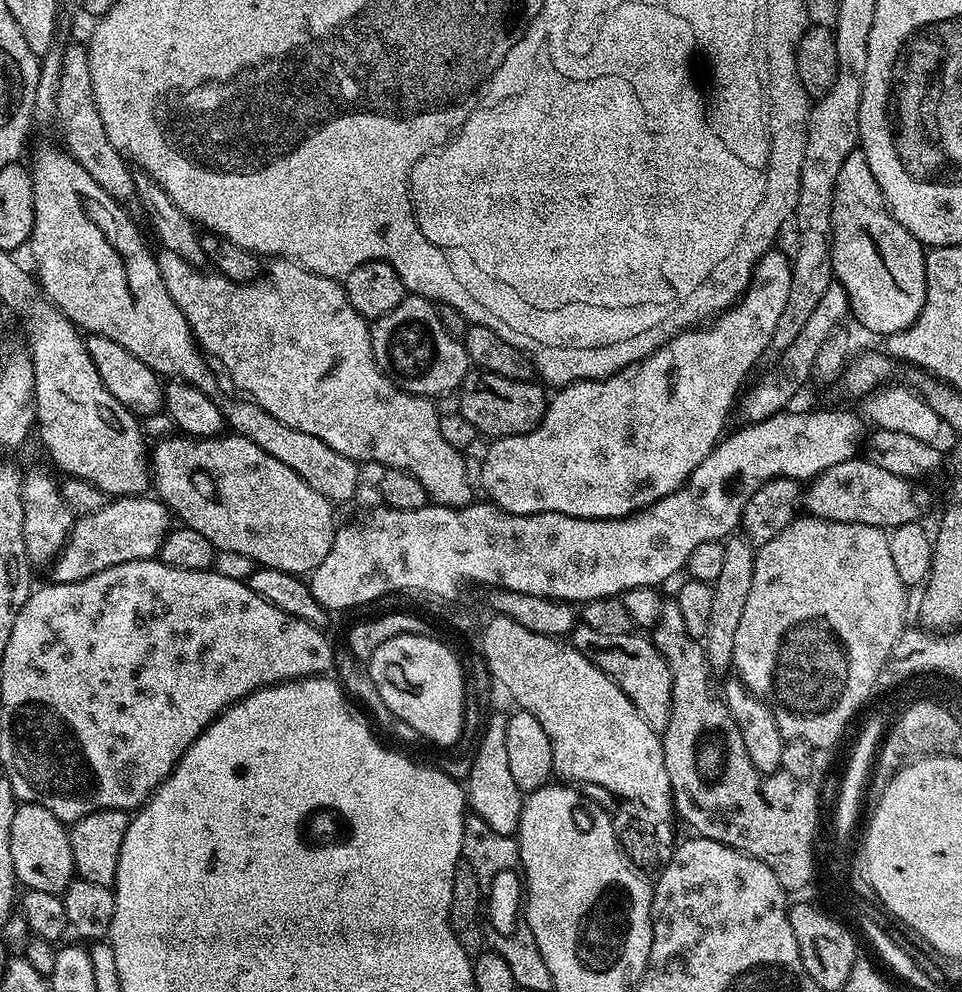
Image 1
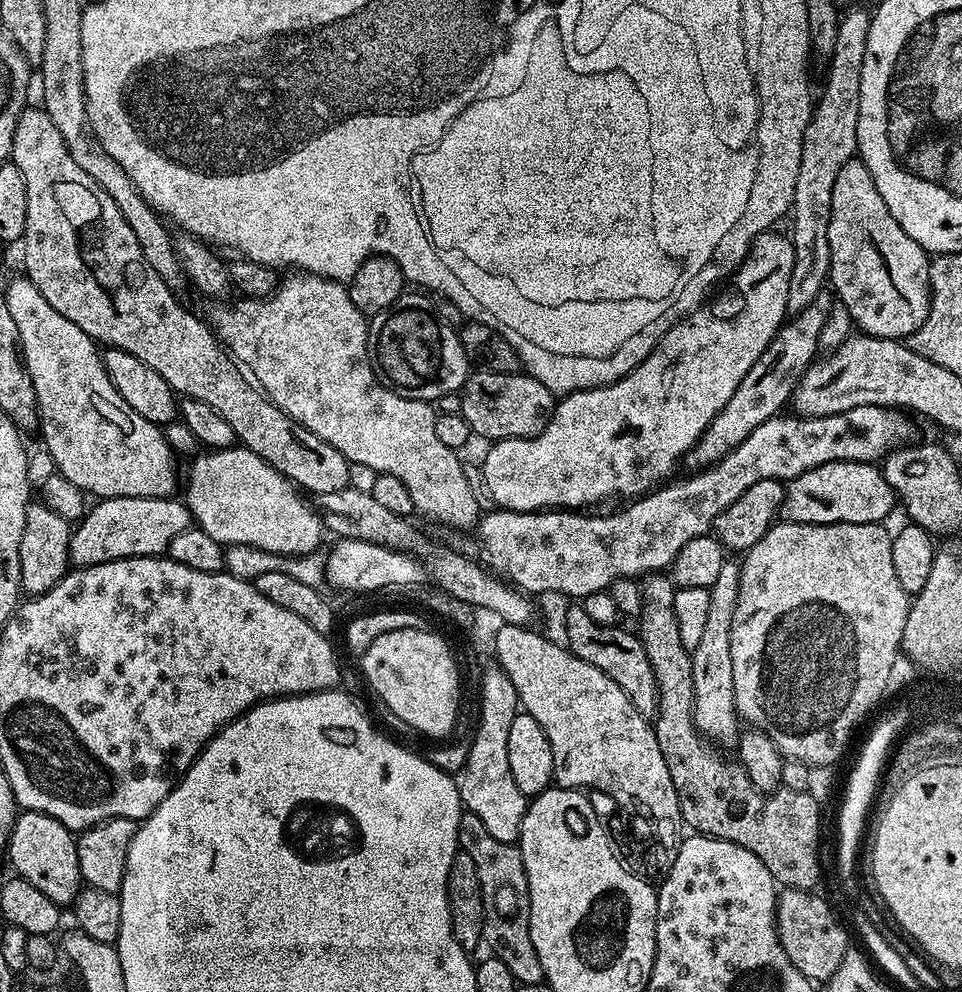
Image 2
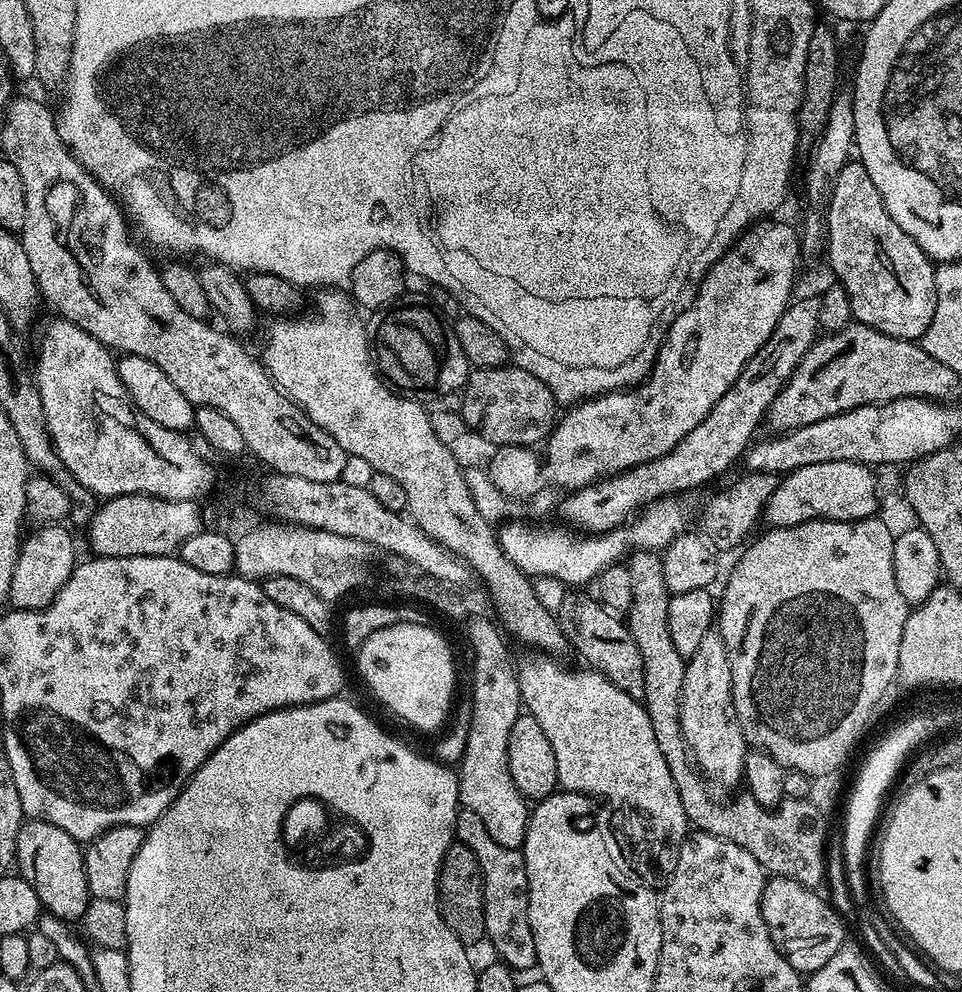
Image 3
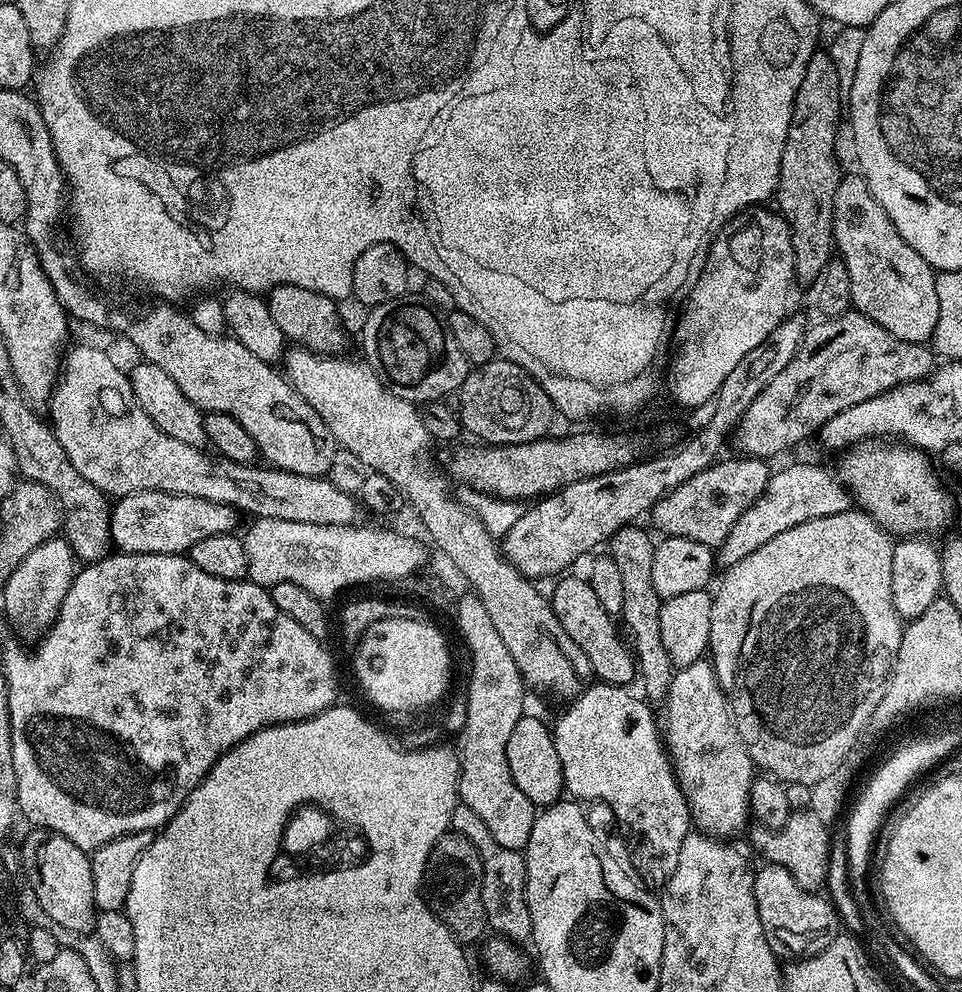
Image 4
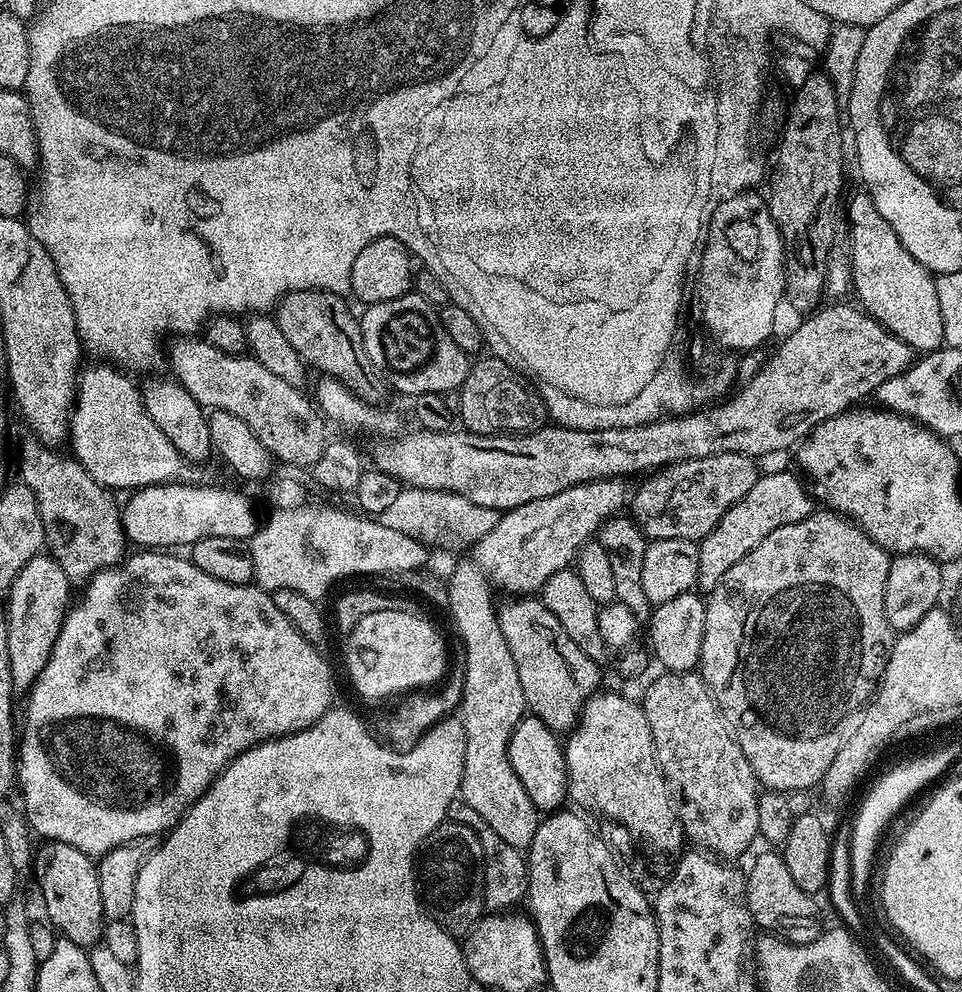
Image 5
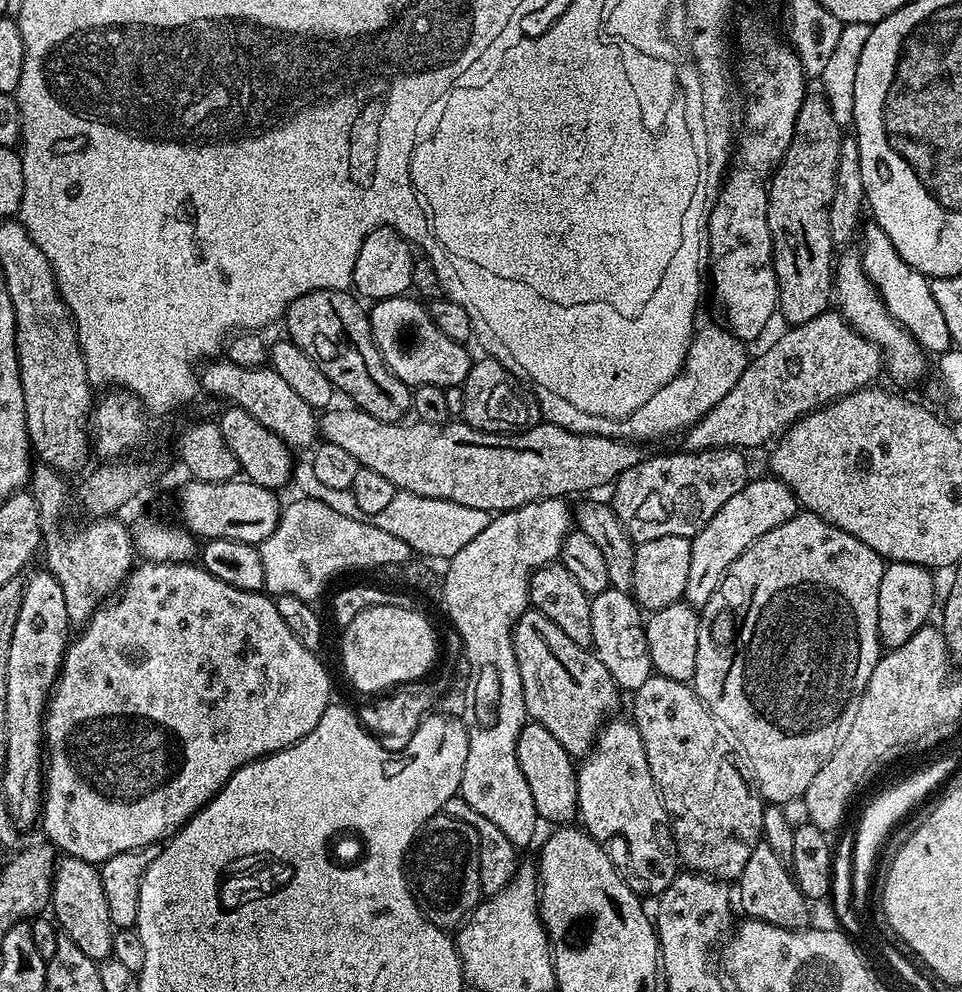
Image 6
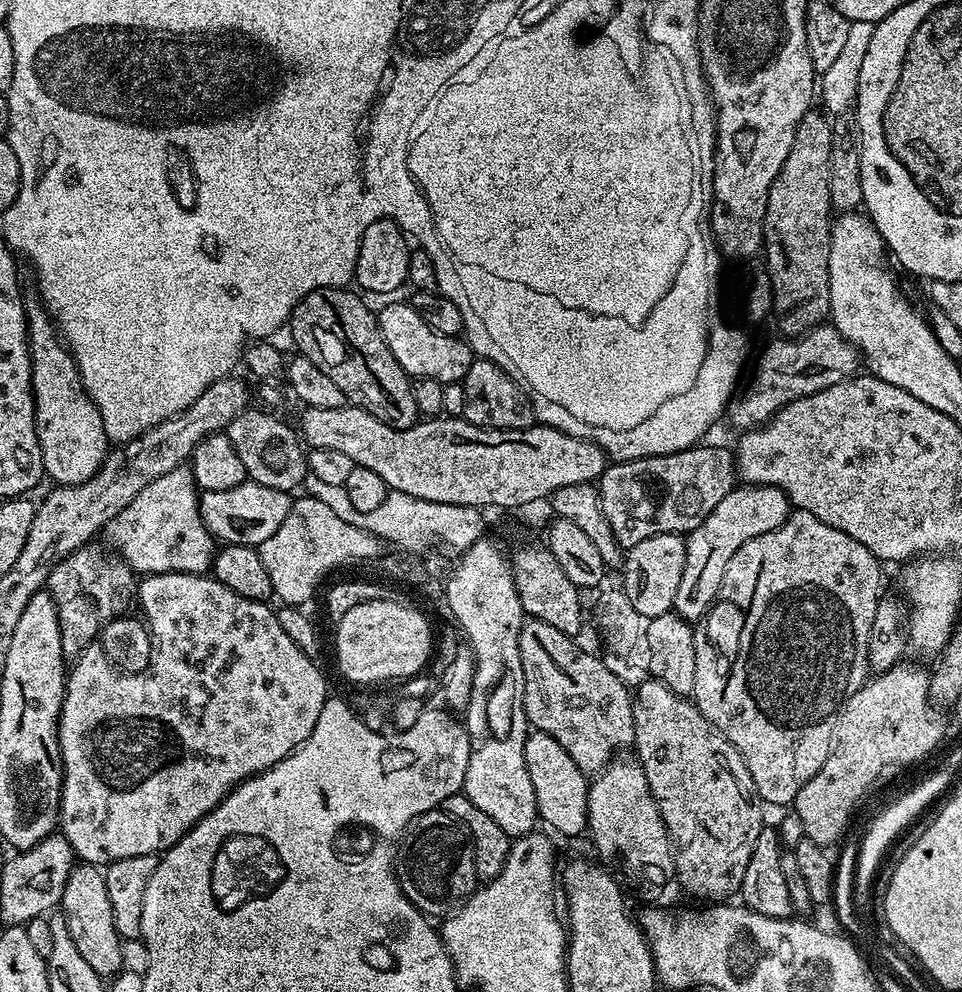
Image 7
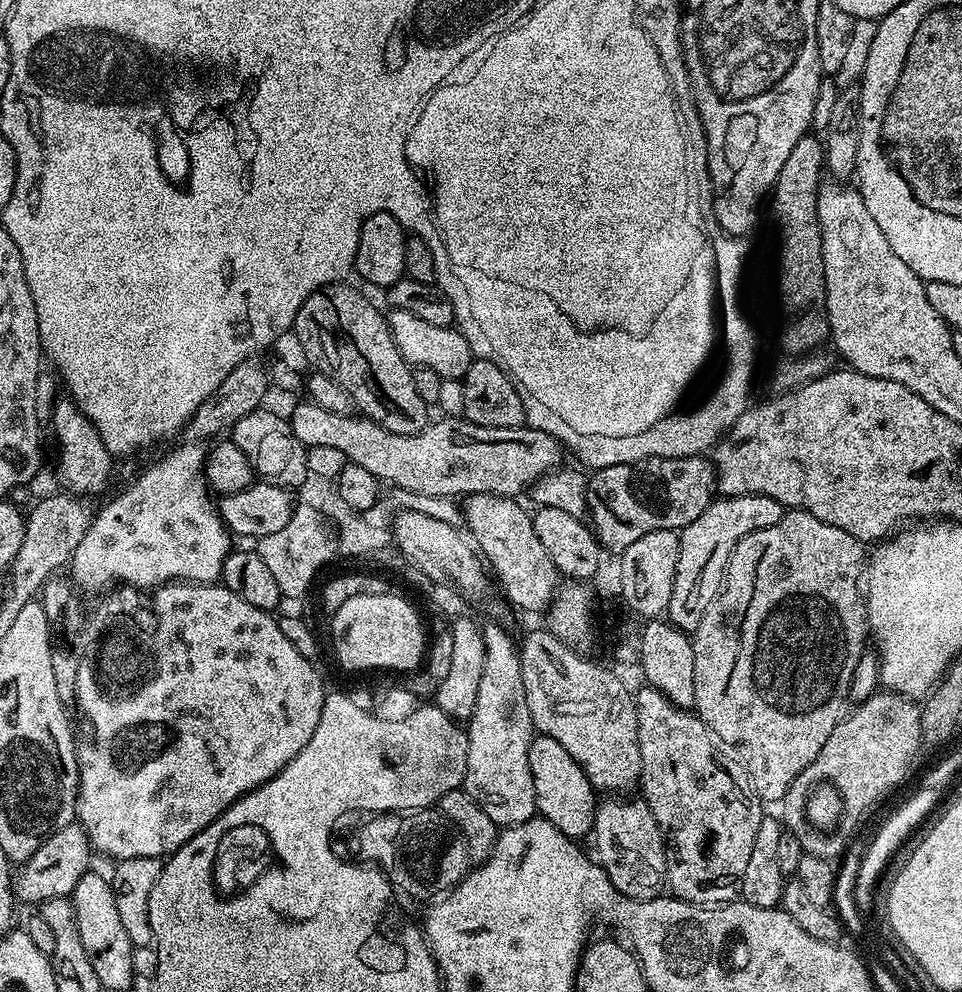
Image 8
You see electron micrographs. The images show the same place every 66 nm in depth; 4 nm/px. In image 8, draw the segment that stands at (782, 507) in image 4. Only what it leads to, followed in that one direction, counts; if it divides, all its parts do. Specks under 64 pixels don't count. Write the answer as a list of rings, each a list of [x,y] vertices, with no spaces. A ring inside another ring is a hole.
[[[766,494],[720,496],[713,499],[712,504],[706,506],[706,510],[702,510],[702,514],[698,514],[698,518],[694,518],[694,522],[679,529],[678,570],[674,574],[674,590],[670,590],[670,606],[666,613],[668,623],[673,624],[675,628],[682,629],[683,632],[696,633],[704,617],[704,611],[710,607],[712,601],[720,593],[724,582],[724,572],[728,568],[728,559],[734,546],[738,546],[738,542],[742,542],[742,538],[746,538],[746,534],[754,534],[754,530],[766,530],[766,526],[774,526],[774,522],[778,522],[784,517],[785,511],[782,505],[774,502],[774,498],[768,498]]]

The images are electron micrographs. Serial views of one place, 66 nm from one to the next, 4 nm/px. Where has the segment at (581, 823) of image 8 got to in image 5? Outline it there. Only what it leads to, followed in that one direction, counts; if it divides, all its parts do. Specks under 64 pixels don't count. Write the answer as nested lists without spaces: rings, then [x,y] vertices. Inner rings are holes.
[[[531,714],[519,720],[514,734],[510,734],[508,757],[510,766],[514,766],[514,774],[518,774],[518,782],[522,782],[526,794],[530,794],[530,802],[534,802],[541,814],[551,814],[565,807],[569,795],[564,744],[561,737],[546,726],[546,722]]]

